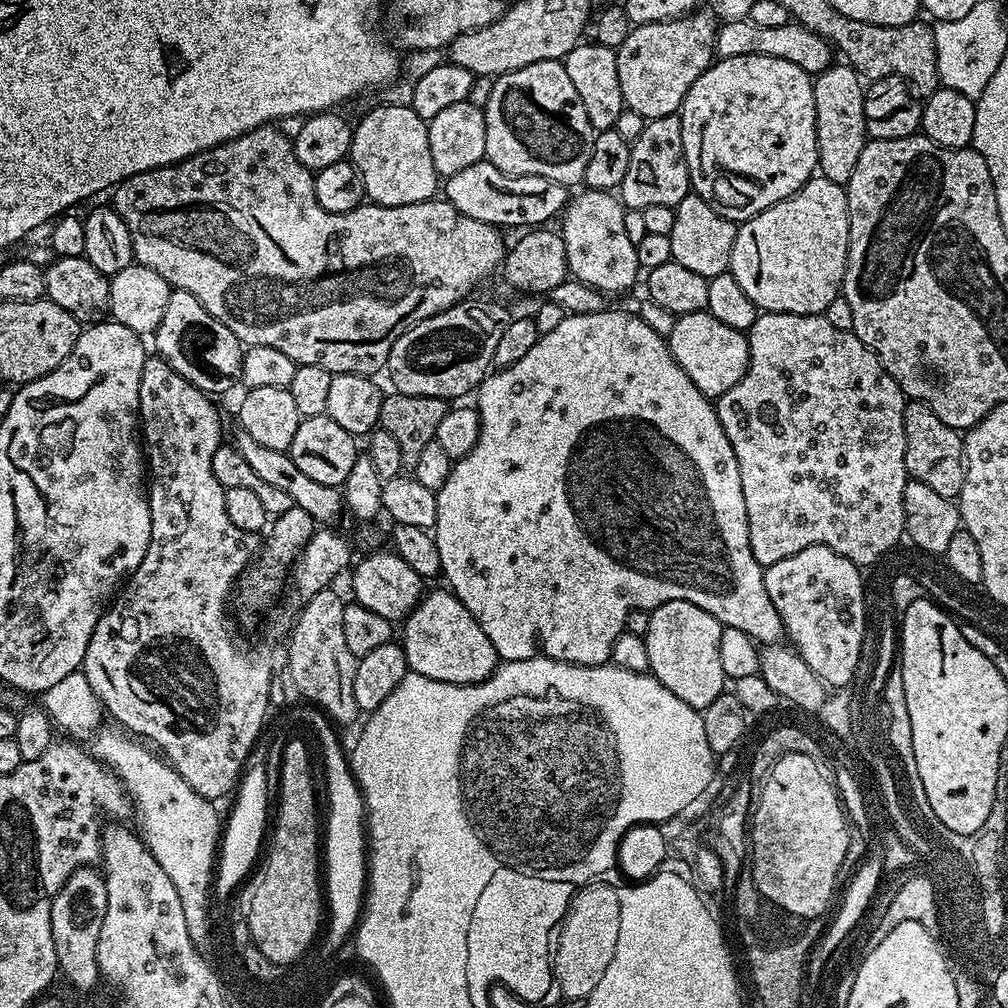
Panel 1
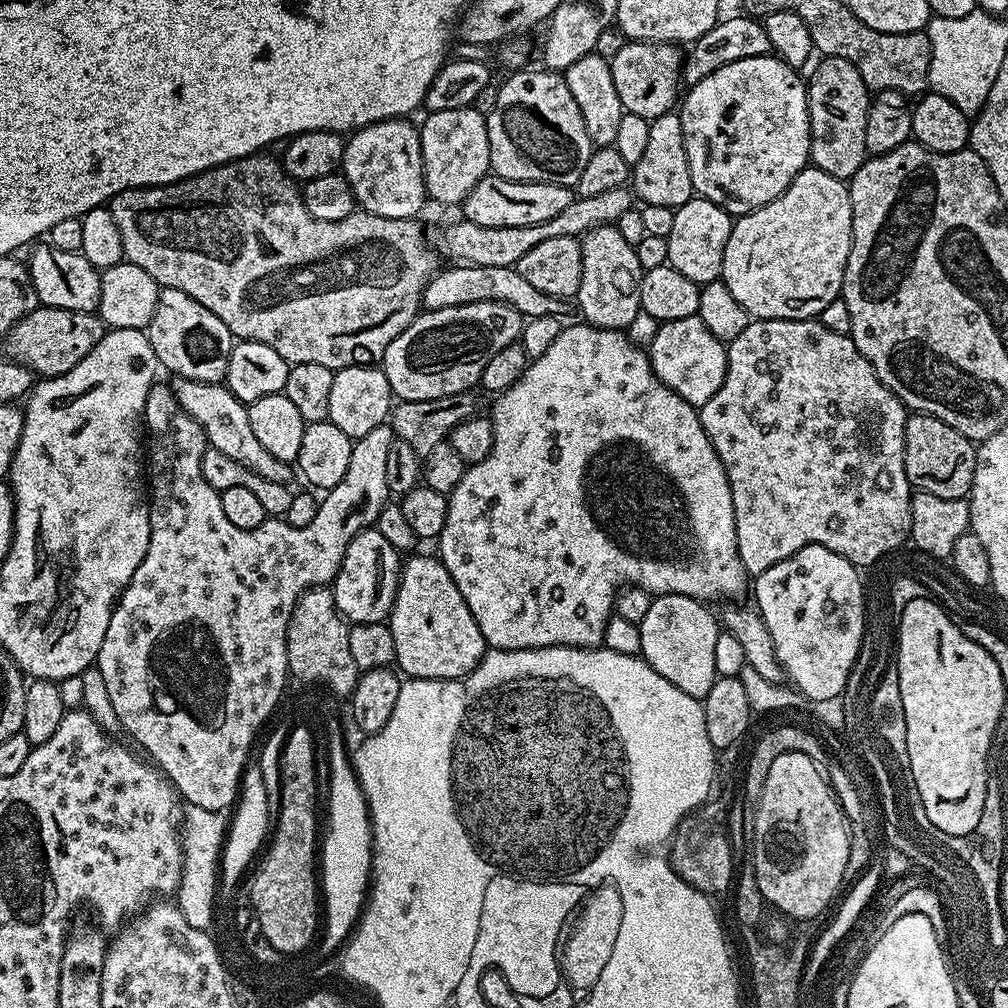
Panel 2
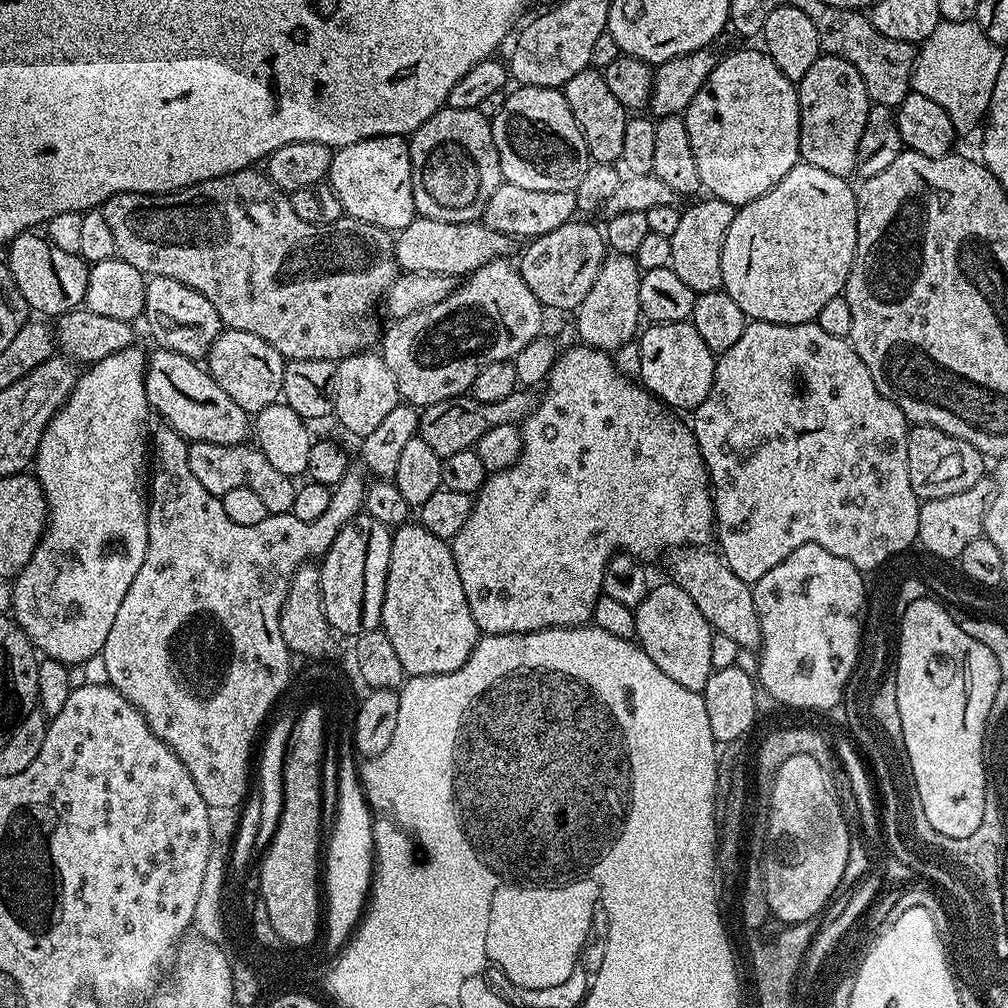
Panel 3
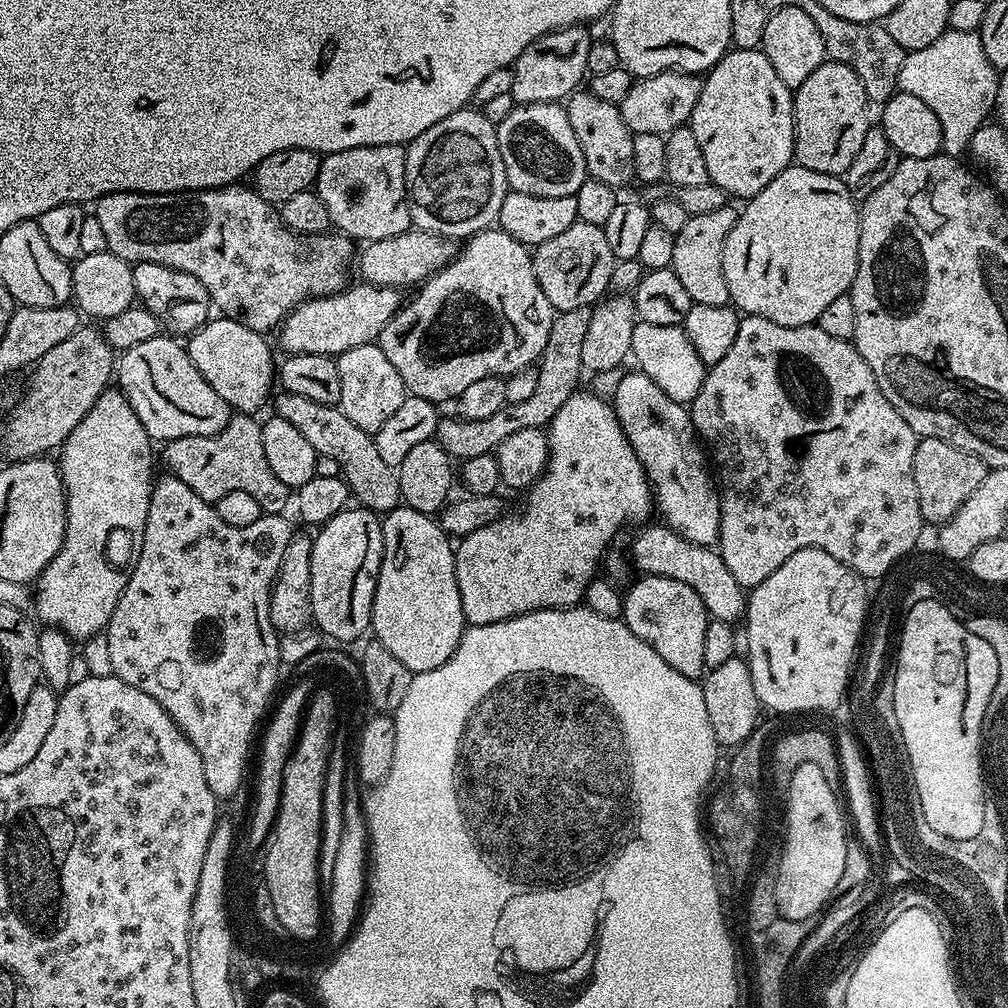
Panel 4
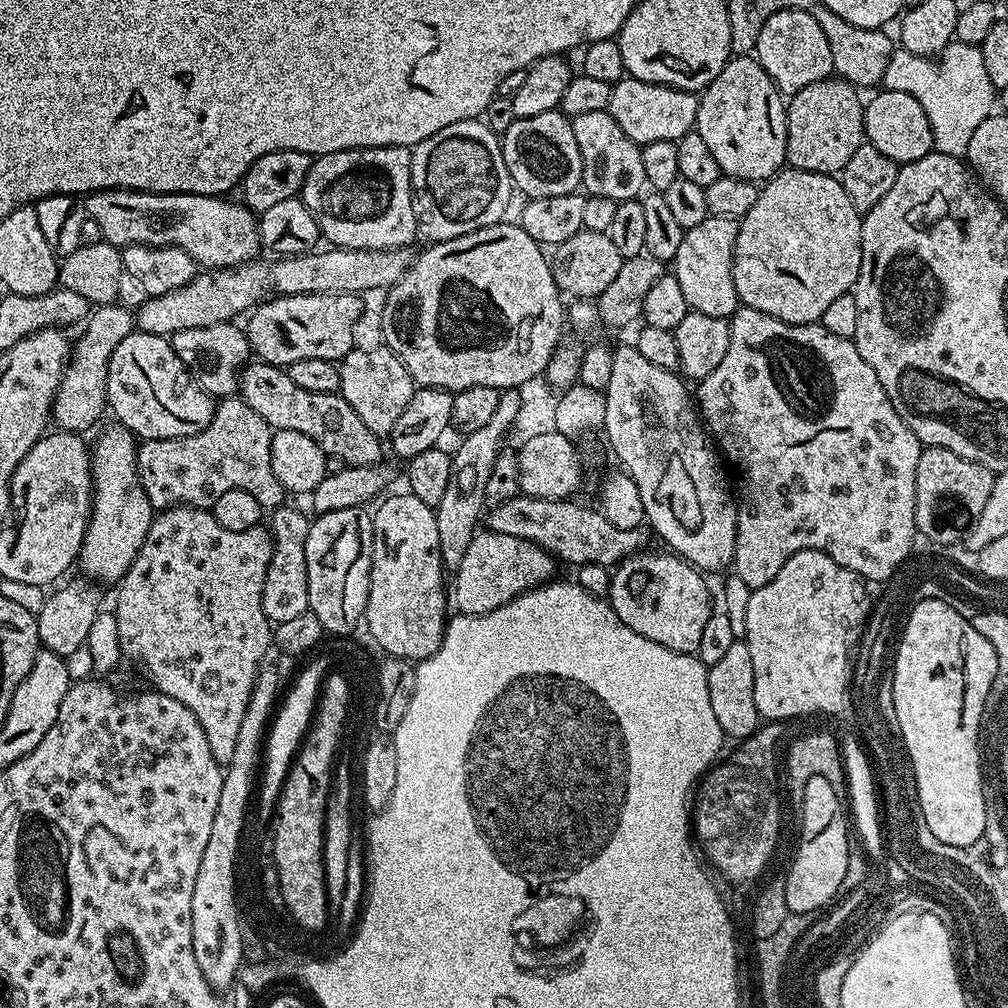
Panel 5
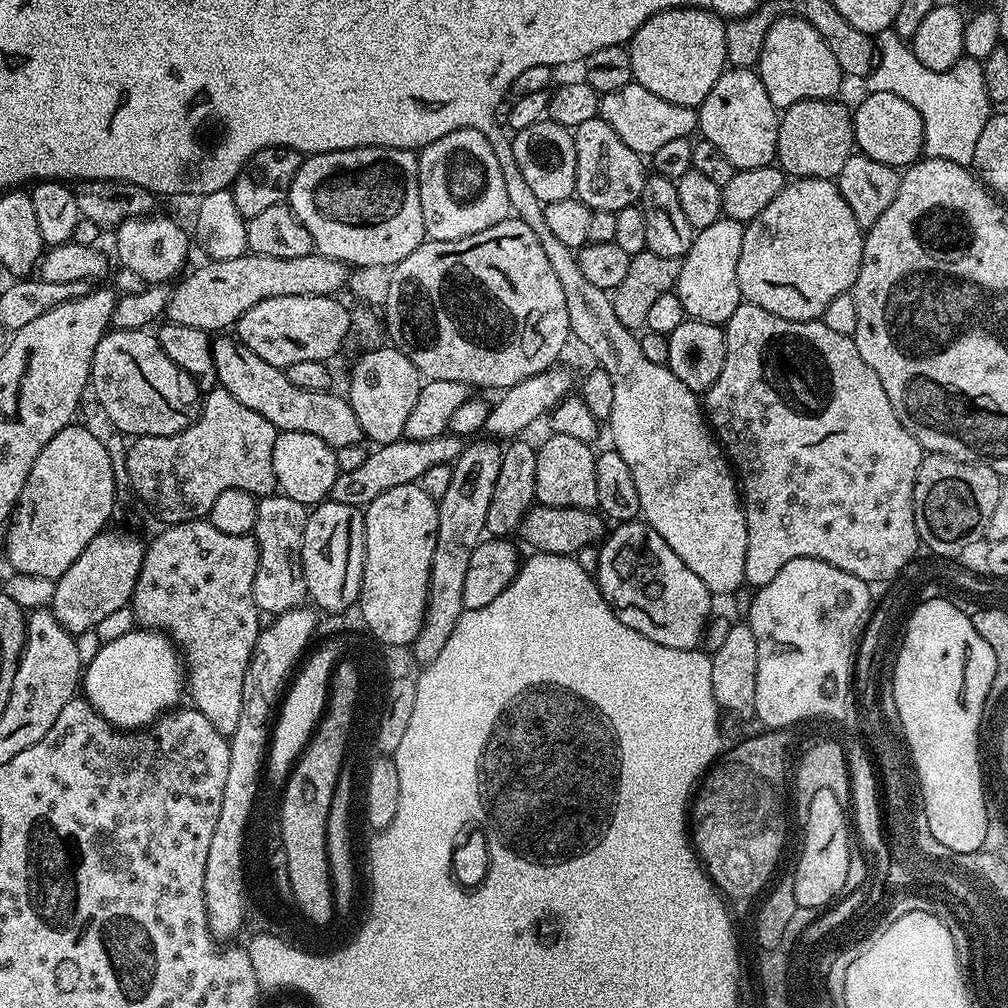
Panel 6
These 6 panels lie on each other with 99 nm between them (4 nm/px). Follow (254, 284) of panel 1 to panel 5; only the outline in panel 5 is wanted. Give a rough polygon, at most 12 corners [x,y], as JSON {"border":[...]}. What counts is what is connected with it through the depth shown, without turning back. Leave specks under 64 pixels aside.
{"border":[[107,188],[83,197],[103,243],[184,248],[201,269],[261,255],[224,196]]}

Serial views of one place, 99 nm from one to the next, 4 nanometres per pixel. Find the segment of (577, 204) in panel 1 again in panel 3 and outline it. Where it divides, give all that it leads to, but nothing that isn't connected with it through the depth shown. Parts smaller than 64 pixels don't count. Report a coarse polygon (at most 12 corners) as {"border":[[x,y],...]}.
{"border":[[605,259],[574,312],[587,347],[616,354],[637,339],[641,269]]}

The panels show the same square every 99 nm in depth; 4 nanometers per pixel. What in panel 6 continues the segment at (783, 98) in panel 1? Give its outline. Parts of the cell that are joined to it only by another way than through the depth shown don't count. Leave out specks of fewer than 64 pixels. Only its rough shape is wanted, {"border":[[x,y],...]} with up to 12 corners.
{"border":[[729,67],[699,135],[736,170],[775,161],[780,112],[760,73]]}

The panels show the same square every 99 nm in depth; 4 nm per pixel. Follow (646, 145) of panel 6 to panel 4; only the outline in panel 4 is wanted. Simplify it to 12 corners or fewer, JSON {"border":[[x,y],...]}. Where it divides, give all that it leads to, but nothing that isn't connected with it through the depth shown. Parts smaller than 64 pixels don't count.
{"border":[[701,77],[637,79],[618,106],[634,134],[665,137],[691,121]]}

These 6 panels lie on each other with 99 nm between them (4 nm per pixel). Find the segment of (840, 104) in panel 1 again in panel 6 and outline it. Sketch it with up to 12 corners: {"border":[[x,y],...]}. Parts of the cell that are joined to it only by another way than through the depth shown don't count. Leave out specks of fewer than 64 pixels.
{"border":[[832,100],[780,112],[775,163],[830,180],[854,154],[852,112]]}

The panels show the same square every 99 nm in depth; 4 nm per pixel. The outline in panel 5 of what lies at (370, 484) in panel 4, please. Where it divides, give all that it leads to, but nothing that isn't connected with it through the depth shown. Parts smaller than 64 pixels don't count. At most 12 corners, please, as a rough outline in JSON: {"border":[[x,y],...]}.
{"border":[[252,362],[239,395],[273,430],[298,430],[345,466],[377,466],[381,437],[339,394]]}

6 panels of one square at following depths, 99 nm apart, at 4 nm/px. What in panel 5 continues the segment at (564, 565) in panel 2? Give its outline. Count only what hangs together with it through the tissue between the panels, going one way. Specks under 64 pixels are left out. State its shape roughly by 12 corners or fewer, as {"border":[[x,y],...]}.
{"border":[[477,531],[454,571],[455,611],[477,616],[551,581],[530,541]]}

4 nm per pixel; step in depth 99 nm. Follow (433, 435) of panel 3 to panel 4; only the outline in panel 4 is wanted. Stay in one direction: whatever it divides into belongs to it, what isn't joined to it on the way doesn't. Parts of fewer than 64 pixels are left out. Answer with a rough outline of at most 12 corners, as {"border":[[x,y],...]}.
{"border":[[588,308],[556,312],[534,394],[481,420],[441,419],[456,460],[544,428],[582,377]]}

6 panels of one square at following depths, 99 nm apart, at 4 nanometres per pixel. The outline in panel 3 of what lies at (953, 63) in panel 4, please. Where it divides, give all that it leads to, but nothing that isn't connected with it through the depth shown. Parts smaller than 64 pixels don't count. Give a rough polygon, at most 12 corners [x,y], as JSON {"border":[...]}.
{"border":[[941,22],[911,91],[957,133],[985,123],[1001,45],[979,24]]}

